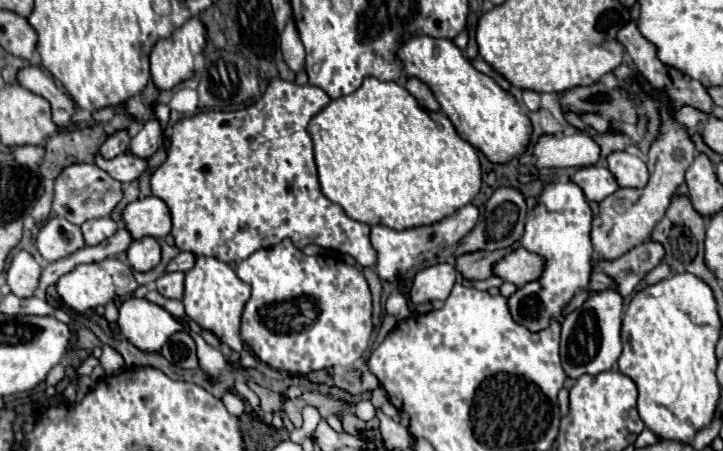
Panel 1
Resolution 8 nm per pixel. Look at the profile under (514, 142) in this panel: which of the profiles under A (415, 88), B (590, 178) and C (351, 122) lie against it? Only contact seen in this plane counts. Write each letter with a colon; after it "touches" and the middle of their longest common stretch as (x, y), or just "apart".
A: touches (428, 87)
B: apart
C: touches (457, 132)

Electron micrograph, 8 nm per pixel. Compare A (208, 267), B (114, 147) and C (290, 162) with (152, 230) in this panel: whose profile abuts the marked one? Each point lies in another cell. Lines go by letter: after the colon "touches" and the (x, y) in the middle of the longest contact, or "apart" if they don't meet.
A: apart
B: apart
C: touches (167, 208)

